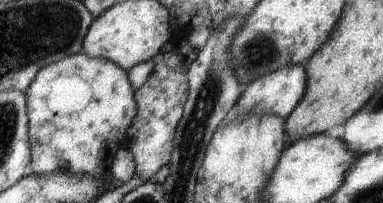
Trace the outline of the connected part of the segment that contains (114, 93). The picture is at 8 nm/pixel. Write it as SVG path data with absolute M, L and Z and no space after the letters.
M85 53L49 64L37 73L32 85L24 92L27 100L28 134L31 141L31 167L34 174L45 175L67 170L74 174L93 176L103 173L103 161L115 155L119 139L128 131L131 121L136 119L135 93L127 79L124 68L111 60L87 57Z

